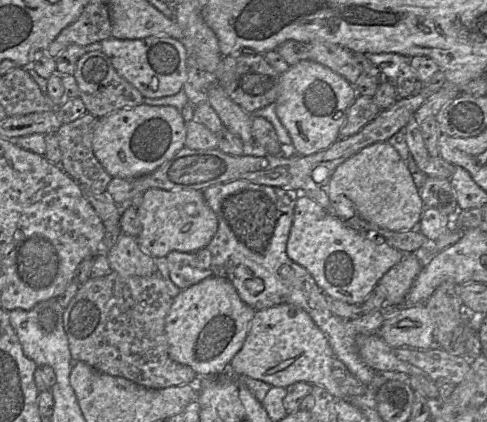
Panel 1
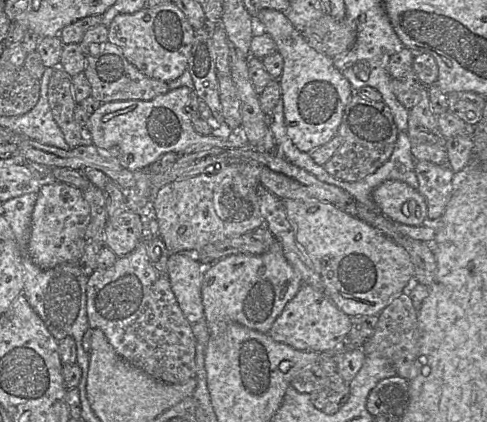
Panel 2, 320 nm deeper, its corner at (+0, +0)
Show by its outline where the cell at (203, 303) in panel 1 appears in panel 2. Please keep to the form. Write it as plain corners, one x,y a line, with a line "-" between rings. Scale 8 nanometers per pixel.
278,241
266,253
233,254
205,266
201,296
210,334
219,333
228,323
238,323
268,333
302,284
301,275
285,258

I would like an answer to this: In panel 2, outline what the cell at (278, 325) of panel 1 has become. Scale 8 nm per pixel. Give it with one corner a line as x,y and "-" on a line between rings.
302,284
275,319
268,335
275,341
304,352
337,352
348,341
352,318
321,290

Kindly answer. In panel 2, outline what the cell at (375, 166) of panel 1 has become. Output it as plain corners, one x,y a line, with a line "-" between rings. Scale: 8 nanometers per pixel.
387,180
376,187
372,198
388,219
408,226
421,226
427,218
425,197
407,183

